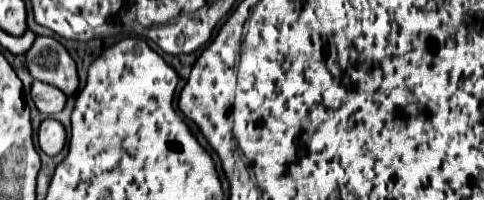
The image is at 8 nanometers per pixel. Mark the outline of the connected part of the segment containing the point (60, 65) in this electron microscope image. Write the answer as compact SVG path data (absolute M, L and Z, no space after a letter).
M38 36L26 52L26 68L34 80L52 84L64 94L74 94L78 88L76 64L66 48L46 36Z

